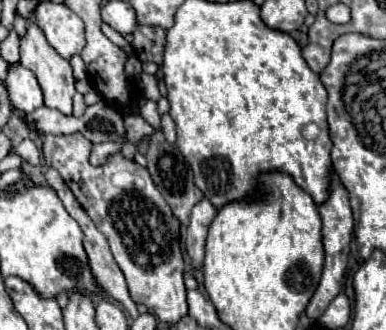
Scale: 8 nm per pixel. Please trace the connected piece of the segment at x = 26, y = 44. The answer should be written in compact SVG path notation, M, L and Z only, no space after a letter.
M31 22L31 24L27 26L27 34L21 38L21 66L29 68L29 70L35 74L35 78L37 78L41 90L43 90L45 106L49 106L49 108L53 108L53 110L59 110L59 112L63 112L63 114L71 114L71 98L73 98L73 94L75 94L75 80L73 80L71 64L69 64L65 58L61 58L61 56L47 44L47 40L45 40L41 28L39 28L35 22Z

